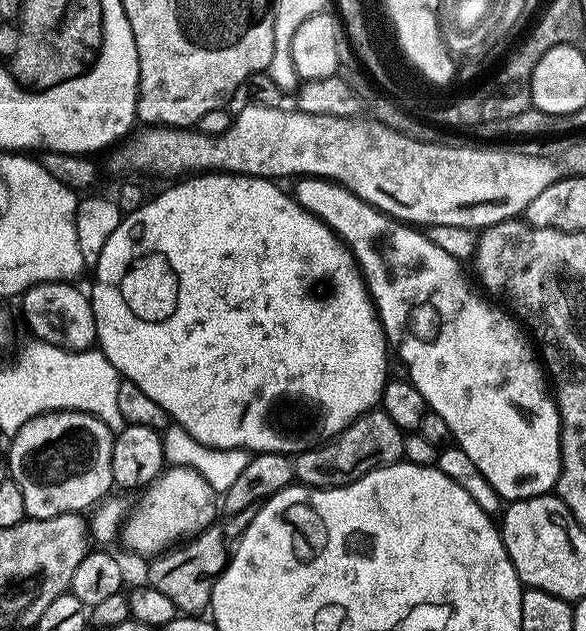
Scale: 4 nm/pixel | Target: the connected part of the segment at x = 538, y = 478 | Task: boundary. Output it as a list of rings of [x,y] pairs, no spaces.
[[[308,176],[299,179],[295,184],[298,185],[292,188],[294,201],[316,218],[323,220],[334,234],[342,239],[343,245],[354,256],[354,261],[357,262],[358,269],[362,272],[366,289],[370,292],[374,308],[378,312],[382,329],[386,335],[386,343],[392,349],[393,355],[395,352],[406,363],[405,375],[416,386],[416,390],[420,390],[420,394],[424,394],[427,409],[440,414],[440,418],[444,418],[446,431],[452,437],[453,443],[462,448],[464,454],[468,454],[468,458],[472,458],[472,462],[480,469],[480,474],[484,474],[484,478],[488,478],[488,482],[492,482],[492,490],[496,490],[496,494],[506,502],[553,493],[558,487],[558,479],[562,469],[562,451],[560,450],[562,423],[558,413],[558,404],[553,398],[552,388],[548,383],[547,373],[544,371],[544,365],[527,329],[505,307],[499,306],[493,299],[483,295],[472,283],[472,280],[472,285],[470,285],[469,278],[462,273],[463,265],[459,260],[452,258],[452,254],[440,250],[440,246],[436,246],[436,242],[429,240],[425,231],[401,220],[396,220],[378,208],[371,208],[368,202],[364,202],[359,196],[352,194],[343,184],[336,184],[332,180]]]

